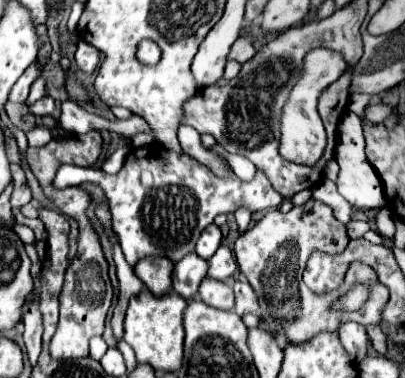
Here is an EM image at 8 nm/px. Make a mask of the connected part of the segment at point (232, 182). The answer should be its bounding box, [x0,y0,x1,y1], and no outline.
[54,145,284,267]

